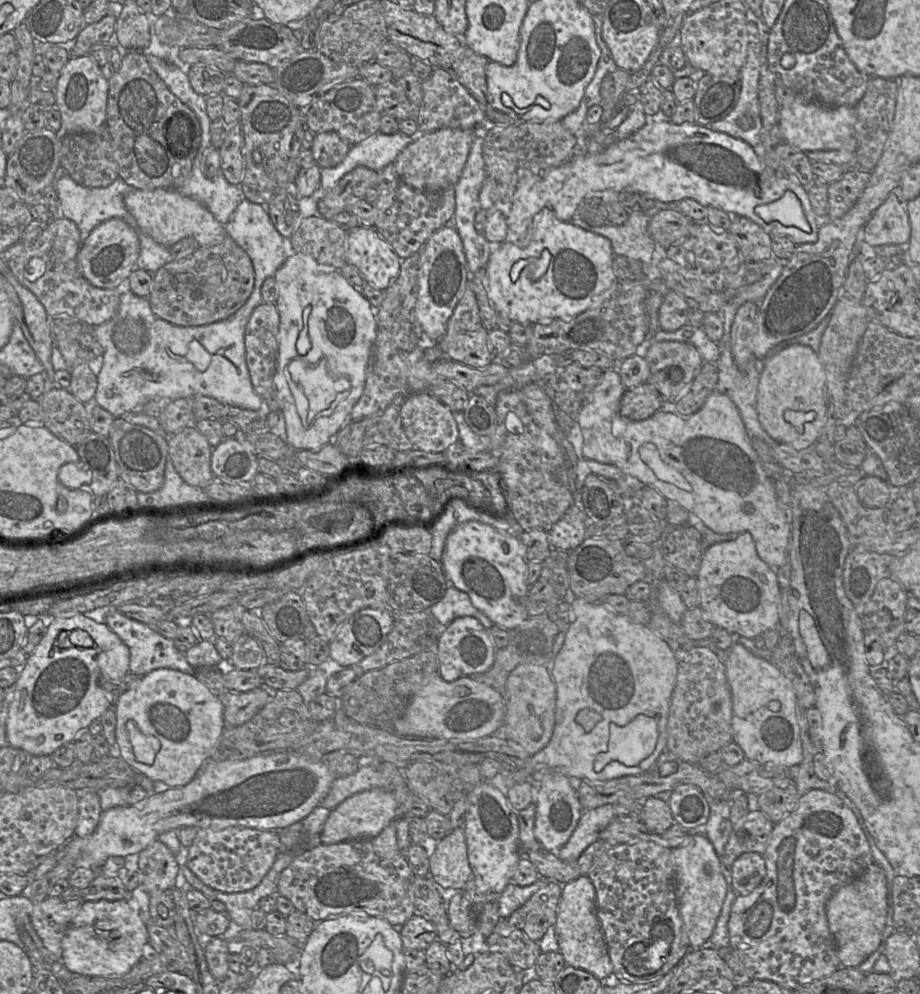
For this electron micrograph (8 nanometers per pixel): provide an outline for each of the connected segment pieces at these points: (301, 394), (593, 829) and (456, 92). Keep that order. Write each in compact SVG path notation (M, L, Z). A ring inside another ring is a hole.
M291 252L274 277L280 326L277 368L273 381L286 423L287 442L294 450L319 450L331 442L348 421L353 406L363 393L367 366L376 339L376 311L369 301L348 283L340 270L319 264L309 255ZM307 306L311 307L306 332L309 351L305 356L300 356L296 342L304 329L303 310Z
M620 803L606 804L582 811L575 830L557 853L566 862L576 862L584 850L599 839L600 832L615 818L615 807Z
M436 68L422 82L422 91L423 97L416 119L419 134L443 128L458 128L472 130L475 137L476 135L483 135L483 138L485 138L487 122L481 106L451 71L446 68Z

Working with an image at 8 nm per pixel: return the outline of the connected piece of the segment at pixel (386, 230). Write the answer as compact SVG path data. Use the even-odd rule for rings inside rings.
M389 164L379 171L378 198L373 203L376 208L374 228L404 260L419 252L433 233L452 222L455 205L455 188L420 191L402 181L394 164Z

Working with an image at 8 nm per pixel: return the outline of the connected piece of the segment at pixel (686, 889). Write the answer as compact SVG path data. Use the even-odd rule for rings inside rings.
M690 835L685 842L672 849L672 864L679 913L691 949L699 949L709 942L727 893L720 859L705 835Z

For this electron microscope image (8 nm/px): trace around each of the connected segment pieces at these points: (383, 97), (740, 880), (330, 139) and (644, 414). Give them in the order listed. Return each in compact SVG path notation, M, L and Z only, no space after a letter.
M394 81L375 86L375 97L382 115L389 115L399 122L409 117L416 117L415 106Z
M756 852L741 854L731 867L732 887L737 896L746 896L757 888L766 875L763 856Z
M335 131L316 134L312 154L316 164L322 168L332 168L346 157L350 144Z
M643 383L624 392L619 411L625 418L641 421L659 411L662 404L663 399L657 389L649 383Z

